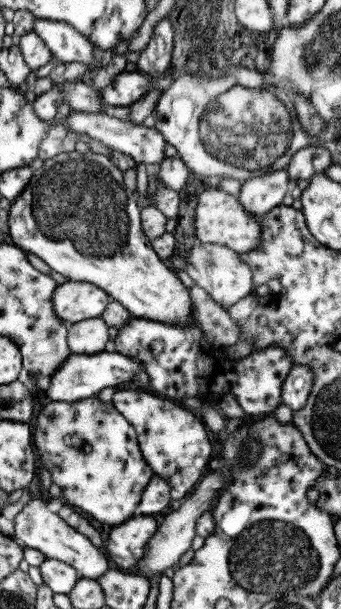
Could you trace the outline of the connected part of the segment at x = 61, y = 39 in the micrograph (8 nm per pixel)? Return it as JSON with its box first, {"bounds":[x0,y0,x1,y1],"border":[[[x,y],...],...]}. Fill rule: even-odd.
{"bounds":[32,19,95,68],"border":[[[36,19],[32,31],[49,48],[58,62],[82,62],[93,68],[90,65],[95,46],[72,26],[64,22]]]}

